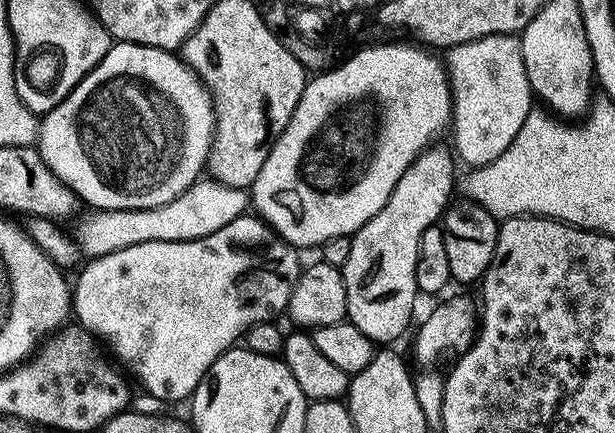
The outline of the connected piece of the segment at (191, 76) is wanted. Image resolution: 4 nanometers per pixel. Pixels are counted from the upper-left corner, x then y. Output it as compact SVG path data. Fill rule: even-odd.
M116 41L108 54L84 76L80 82L49 113L43 114L40 121L38 148L46 167L54 171L54 175L74 191L81 202L84 201L93 210L97 209L157 209L159 205L170 203L170 199L178 199L182 191L189 189L194 182L201 180L208 164L212 136L216 130L216 112L212 110L212 96L205 89L203 81L195 71L175 52L167 49L155 49L149 45L135 45L129 41Z

